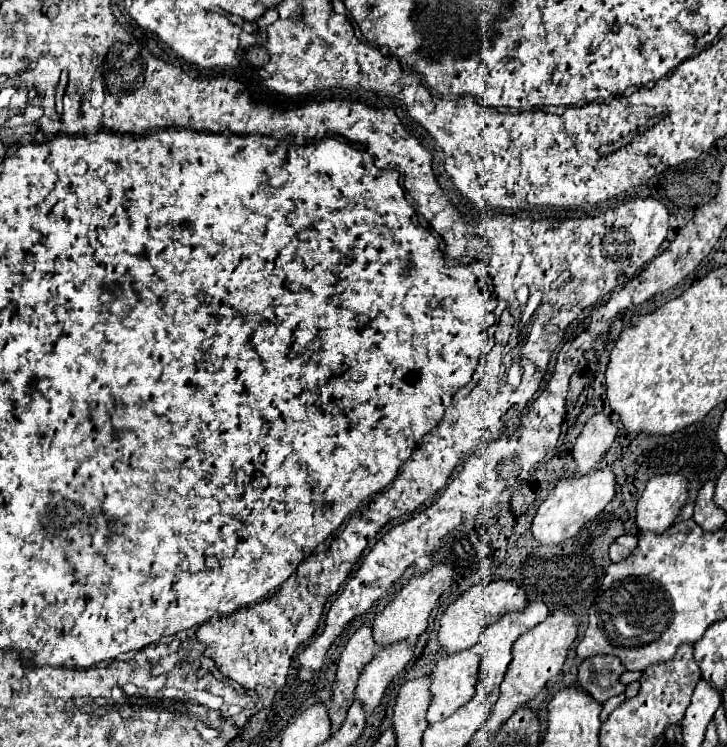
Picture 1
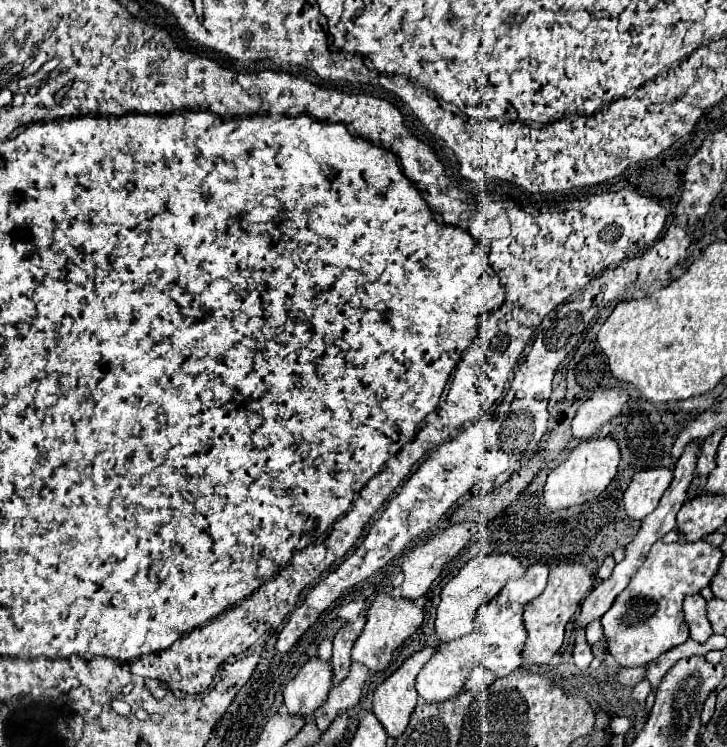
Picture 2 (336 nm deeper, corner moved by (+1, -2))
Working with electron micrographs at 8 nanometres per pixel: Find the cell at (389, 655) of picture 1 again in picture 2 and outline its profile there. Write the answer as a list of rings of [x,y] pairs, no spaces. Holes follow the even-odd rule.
[[[379,594],[375,598],[375,602],[371,604],[371,608],[367,610],[367,624],[365,624],[361,636],[353,644],[353,652],[351,652],[353,662],[359,662],[359,664],[367,666],[371,672],[383,672],[389,666],[393,652],[411,634],[417,632],[421,622],[423,622],[423,610],[417,606],[417,602],[405,600],[405,598],[393,600],[387,594]]]

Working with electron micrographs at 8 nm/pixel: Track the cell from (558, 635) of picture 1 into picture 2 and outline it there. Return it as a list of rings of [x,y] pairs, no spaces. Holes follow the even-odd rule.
[[[559,564],[551,570],[545,592],[541,596],[537,596],[537,600],[533,600],[533,604],[529,604],[529,608],[525,608],[525,612],[523,612],[523,622],[527,628],[527,642],[521,652],[523,662],[545,664],[551,660],[551,656],[563,644],[563,632],[565,632],[567,622],[581,608],[581,602],[587,596],[587,592],[591,590],[591,586],[593,586],[591,574],[587,572],[587,568],[583,564],[567,564],[567,566]]]

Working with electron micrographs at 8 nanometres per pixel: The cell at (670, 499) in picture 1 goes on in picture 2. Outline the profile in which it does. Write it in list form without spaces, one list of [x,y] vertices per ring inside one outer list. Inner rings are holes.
[[[667,468],[637,472],[623,494],[627,516],[631,520],[643,520],[647,514],[651,514],[657,508],[663,492],[669,488],[671,480],[673,472]]]

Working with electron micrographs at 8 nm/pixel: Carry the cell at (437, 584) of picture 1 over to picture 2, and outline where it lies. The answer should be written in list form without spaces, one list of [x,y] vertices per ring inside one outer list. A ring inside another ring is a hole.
[[[461,522],[461,524],[455,524],[451,528],[447,528],[445,532],[433,536],[427,544],[415,548],[409,552],[409,556],[405,558],[403,562],[403,574],[405,574],[405,580],[401,584],[401,596],[405,600],[419,600],[421,596],[425,596],[433,584],[433,580],[441,574],[443,566],[469,542],[469,538],[473,536],[475,532],[475,524],[473,522]]]

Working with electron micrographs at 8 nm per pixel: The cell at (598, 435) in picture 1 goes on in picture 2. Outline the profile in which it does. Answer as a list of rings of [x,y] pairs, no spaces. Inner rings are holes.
[[[611,388],[603,392],[595,392],[587,402],[583,402],[573,418],[573,436],[577,440],[591,440],[599,428],[611,422],[621,414],[629,394],[625,388]]]

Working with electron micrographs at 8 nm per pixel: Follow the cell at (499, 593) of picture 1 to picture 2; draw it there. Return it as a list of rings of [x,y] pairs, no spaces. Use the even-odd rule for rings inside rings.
[[[485,554],[469,560],[459,570],[459,574],[445,584],[441,592],[441,604],[437,608],[437,620],[435,620],[435,630],[439,640],[451,642],[455,638],[461,638],[473,632],[473,620],[479,606],[485,602],[491,602],[499,594],[499,590],[507,584],[509,578],[519,578],[523,576],[523,572],[525,568],[519,564],[519,560],[509,554]]]

